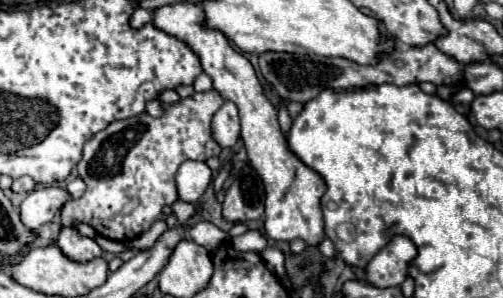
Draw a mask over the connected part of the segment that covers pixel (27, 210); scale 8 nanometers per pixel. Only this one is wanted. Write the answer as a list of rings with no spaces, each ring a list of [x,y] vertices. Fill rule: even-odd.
[[[59,186],[37,188],[27,194],[21,204],[21,220],[27,228],[37,230],[43,224],[49,224],[53,216],[61,210],[61,206],[69,200],[69,192]]]

